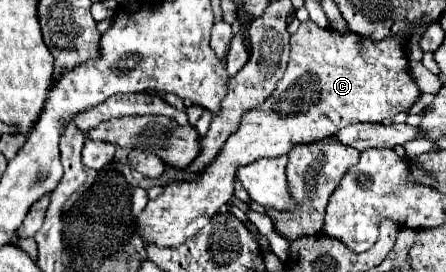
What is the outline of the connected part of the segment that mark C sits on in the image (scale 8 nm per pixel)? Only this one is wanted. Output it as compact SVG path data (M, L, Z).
M310 19L304 21L290 37L290 61L272 95L242 115L238 129L200 175L192 181L172 181L158 199L148 201L138 217L144 241L178 247L194 237L232 199L238 167L262 157L288 155L294 145L324 139L352 123L390 121L400 111L408 111L418 97L420 91L408 73L400 39L366 39L366 47L358 49L356 35L340 35L334 29L320 29Z

